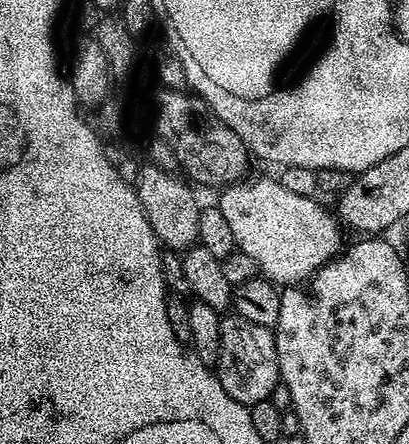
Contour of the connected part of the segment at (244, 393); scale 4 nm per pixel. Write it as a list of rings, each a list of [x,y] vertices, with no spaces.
[[[233,313],[227,314],[221,324],[216,374],[220,385],[224,385],[224,393],[247,405],[269,400],[270,394],[280,383],[273,330],[252,325],[252,321]]]

